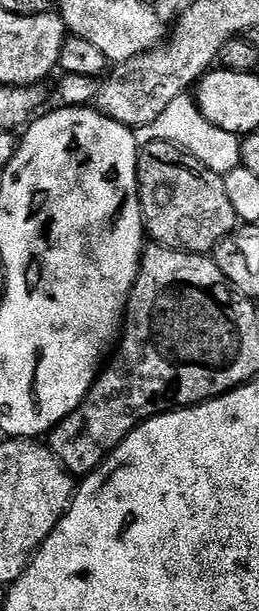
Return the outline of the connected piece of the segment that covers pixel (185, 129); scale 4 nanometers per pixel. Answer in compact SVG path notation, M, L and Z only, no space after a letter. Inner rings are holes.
M183 94L178 96L177 99L173 99L165 111L162 112L153 123L143 125L141 128L136 129L135 138L140 148L157 141L169 142L172 145L176 145L187 153L193 154L198 161L205 163L214 173L223 176L241 166L240 136L213 127L213 125L205 119L199 106L194 101L194 98L188 94Z

